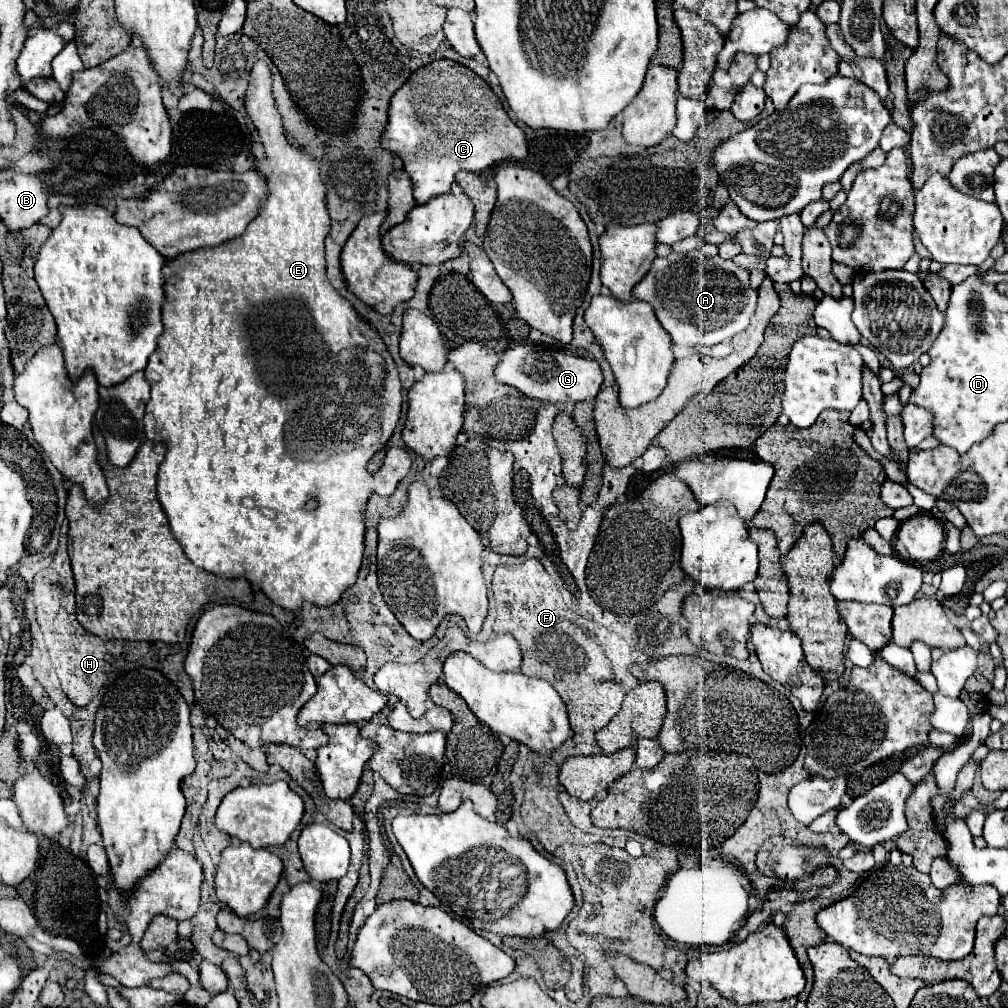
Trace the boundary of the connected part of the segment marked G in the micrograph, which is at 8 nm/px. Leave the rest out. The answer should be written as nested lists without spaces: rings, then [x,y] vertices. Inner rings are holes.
[[[517,345],[507,349],[495,367],[495,379],[503,385],[515,387],[529,399],[541,399],[547,403],[579,403],[585,399],[595,399],[603,383],[599,363],[555,351],[547,345]]]

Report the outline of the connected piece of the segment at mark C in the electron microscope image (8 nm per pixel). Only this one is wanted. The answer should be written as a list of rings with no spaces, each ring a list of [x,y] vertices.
[[[439,59],[435,63],[429,63],[427,67],[421,67],[393,95],[389,107],[389,123],[381,135],[381,147],[401,157],[403,169],[413,183],[413,197],[417,205],[423,205],[443,193],[449,193],[457,171],[479,173],[497,161],[521,161],[527,157],[525,133],[509,119],[507,111],[503,109],[495,93],[489,89],[489,85],[483,79],[475,77],[475,73],[467,67],[451,63],[447,59]]]

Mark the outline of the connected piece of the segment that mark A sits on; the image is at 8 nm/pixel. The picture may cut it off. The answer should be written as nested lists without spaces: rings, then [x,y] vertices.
[[[701,251],[691,253],[669,253],[663,259],[655,259],[649,273],[641,279],[641,283],[633,289],[633,297],[639,301],[647,301],[663,329],[671,335],[675,345],[685,347],[701,347],[701,345],[715,345],[721,341],[729,341],[733,335],[743,331],[755,313],[757,291],[749,285],[749,271],[737,267],[733,261],[725,261],[719,255],[703,257]]]

